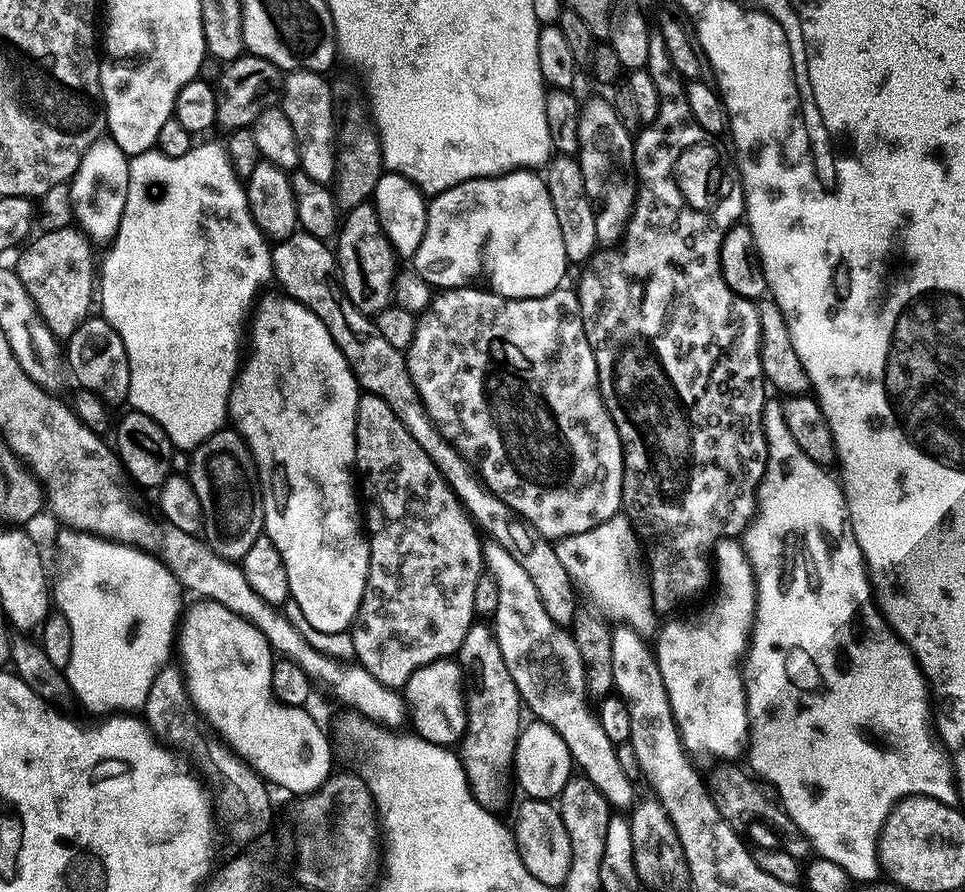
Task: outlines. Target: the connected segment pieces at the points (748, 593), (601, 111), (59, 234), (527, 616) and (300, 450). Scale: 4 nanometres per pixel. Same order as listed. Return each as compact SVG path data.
M725 538L716 541L714 545L714 588L716 584L716 593L712 596L712 601L705 606L701 612L696 612L693 616L688 616L685 620L672 620L669 624L664 624L660 628L660 633L654 639L654 651L658 670L662 670L662 682L666 682L666 694L670 700L670 710L672 718L676 723L676 729L680 732L680 741L684 744L689 753L701 752L704 756L717 756L724 762L736 762L736 759L745 755L746 749L750 743L748 738L748 703L746 702L746 690L744 689L744 670L743 663L748 651L748 642L752 638L752 624L756 621L756 578L752 573L752 563L748 560L744 552L744 545L739 539Z
M607 99L583 101L578 118L578 159L582 179L586 182L586 194L596 209L594 227L597 230L597 245L619 245L628 228L628 220L632 217L638 191L633 143L633 133L622 126Z
M76 226L50 228L41 233L19 249L14 271L22 278L26 294L34 298L34 306L48 329L58 338L67 338L94 308L94 289L98 284L98 264L95 259L92 261L94 244L88 233Z
M488 542L483 545L484 566L487 575L498 582L498 610L494 617L494 631L502 658L506 658L506 670L518 686L521 703L532 712L535 719L556 730L570 750L573 763L579 771L594 782L594 786L607 798L616 810L624 810L635 803L634 782L621 769L615 744L610 742L606 730L595 714L584 677L582 657L574 646L571 631L565 625L554 622L538 598L538 589L530 582L530 574L502 550L502 546Z
M277 294L270 297L255 309L254 319L250 324L250 344L252 340L252 357L243 361L242 367L236 373L236 383L232 385L232 393L228 399L228 420L231 427L240 433L240 436L248 444L252 457L256 463L256 473L260 475L260 493L262 494L262 506L264 507L263 535L278 546L278 554L282 554L282 562L286 562L286 578L290 578L290 599L298 604L306 621L324 634L338 634L351 629L353 620L356 619L362 594L366 590L366 578L370 566L370 550L368 549L368 536L362 531L362 516L360 520L361 501L358 499L358 488L352 485L354 480L353 468L356 462L356 415L358 414L358 402L362 395L360 383L356 381L356 375L350 370L342 350L330 338L330 330L322 326L318 314L306 310L297 300Z

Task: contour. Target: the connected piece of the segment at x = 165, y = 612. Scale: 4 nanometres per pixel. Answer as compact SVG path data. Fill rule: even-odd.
M67 530L57 538L56 544L60 547L60 556L64 559L65 568L61 570L60 577L55 577L50 588L50 596L54 601L54 608L59 615L64 616L70 628L70 660L66 669L68 687L73 697L80 699L84 708L89 708L96 714L132 714L143 709L146 702L146 694L150 694L150 682L154 682L154 674L163 668L169 661L168 654L174 650L174 635L178 630L178 621L182 616L180 608L180 596L182 589L174 574L166 567L163 560L157 558L151 552L145 552L142 548L134 548L130 544L119 544L116 540L107 540L103 536L96 536L90 532L81 530Z

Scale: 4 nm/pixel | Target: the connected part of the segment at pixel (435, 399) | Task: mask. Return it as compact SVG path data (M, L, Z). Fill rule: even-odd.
M484 286L445 288L437 291L432 297L432 305L419 313L416 334L406 350L406 359L410 378L434 426L468 459L468 463L476 469L480 479L489 490L502 502L506 502L510 510L523 516L531 528L536 528L543 536L555 542L563 536L590 532L594 526L606 522L621 511L620 499L622 498L622 474L624 473L622 442L618 438L618 430L606 410L600 393L594 354L590 350L590 342L582 326L580 297L573 289L571 292L568 286L561 286L545 296L522 298L521 300L511 300L500 296Z

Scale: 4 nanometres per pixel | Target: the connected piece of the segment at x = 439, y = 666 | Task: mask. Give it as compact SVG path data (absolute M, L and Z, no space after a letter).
M455 659L435 660L423 664L410 674L402 689L406 716L412 720L411 731L431 744L459 745L464 739L468 711L466 710L466 673Z

